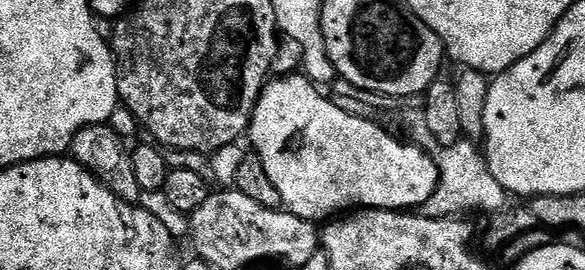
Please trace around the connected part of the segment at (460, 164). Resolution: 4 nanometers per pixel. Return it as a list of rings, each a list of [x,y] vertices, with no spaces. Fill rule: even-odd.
[[[461,140],[458,143],[443,145],[440,156],[436,161],[439,166],[439,184],[434,194],[420,207],[420,214],[428,218],[444,218],[468,214],[472,210],[495,214],[506,207],[508,193],[500,182],[494,177],[488,166],[487,157],[483,151],[469,140]]]

